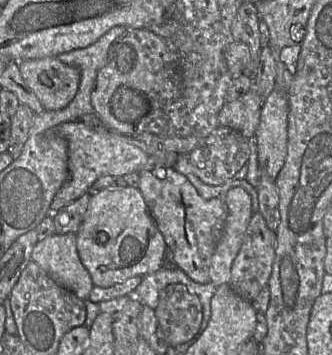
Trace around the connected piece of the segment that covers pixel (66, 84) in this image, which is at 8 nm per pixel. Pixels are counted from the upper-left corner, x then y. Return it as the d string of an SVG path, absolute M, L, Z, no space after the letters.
M57 57L21 61L20 74L35 93L45 110L64 109L75 97L81 73Z

